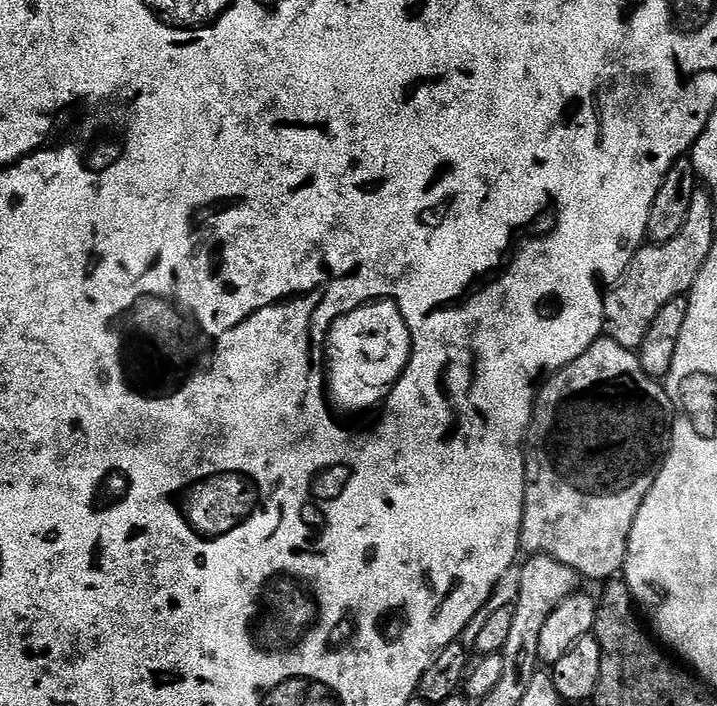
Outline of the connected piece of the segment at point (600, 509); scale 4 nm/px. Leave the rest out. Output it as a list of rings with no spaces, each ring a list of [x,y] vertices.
[[[607,338],[595,340],[589,348],[574,362],[551,373],[539,385],[536,404],[532,407],[532,420],[528,423],[528,434],[524,441],[524,513],[522,514],[522,530],[520,531],[520,547],[525,553],[549,556],[566,566],[570,566],[581,577],[589,576],[592,580],[608,582],[612,576],[621,571],[628,549],[628,539],[634,526],[634,518],[646,498],[646,494],[654,486],[656,475],[668,454],[670,443],[670,401],[665,385],[659,380],[650,378],[642,370],[639,355],[633,349],[618,346],[618,342]]]

